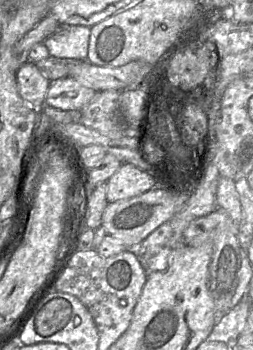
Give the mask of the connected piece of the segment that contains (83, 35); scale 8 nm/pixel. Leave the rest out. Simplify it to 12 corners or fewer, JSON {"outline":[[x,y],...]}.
{"outline":[[59,26],[42,43],[51,56],[87,60],[90,28]]}

